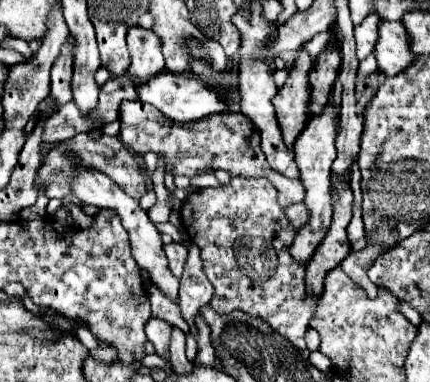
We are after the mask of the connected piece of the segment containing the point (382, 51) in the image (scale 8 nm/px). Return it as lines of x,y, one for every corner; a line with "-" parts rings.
379,21
379,41
375,43
377,67
387,77
393,77
413,63
413,55
407,49
409,39
401,21

